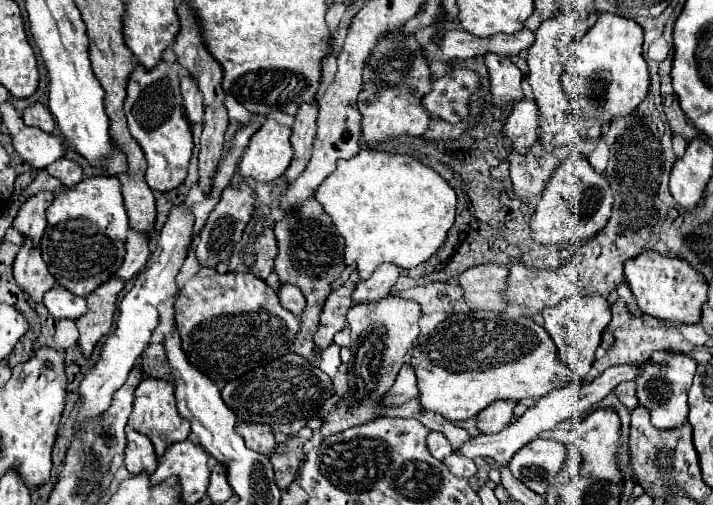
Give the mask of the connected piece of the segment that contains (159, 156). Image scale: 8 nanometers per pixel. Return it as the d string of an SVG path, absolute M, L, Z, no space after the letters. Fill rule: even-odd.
M160 61L156 67L146 69L144 65L136 65L128 81L128 97L124 101L124 111L128 117L128 129L132 137L140 143L148 169L146 183L156 191L176 189L188 173L188 161L192 157L192 131L190 123L202 123L204 117L204 97L200 97L200 89L192 75L182 77L180 81L180 65L170 61ZM182 87L182 93L180 93ZM184 101L184 107L182 107ZM186 109L186 117L184 117Z

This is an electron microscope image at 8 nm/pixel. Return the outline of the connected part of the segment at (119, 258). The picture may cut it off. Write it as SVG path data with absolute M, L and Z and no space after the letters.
M96 175L82 179L78 185L56 195L46 211L46 217L48 227L38 247L44 263L60 285L52 287L44 295L44 305L54 319L78 319L86 313L84 297L114 277L126 255L126 231L130 223L118 177Z

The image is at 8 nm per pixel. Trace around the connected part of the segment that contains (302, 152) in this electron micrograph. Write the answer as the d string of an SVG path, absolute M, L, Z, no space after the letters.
M302 105L296 115L296 123L292 127L292 147L294 147L294 159L290 167L284 173L286 185L290 185L308 165L308 157L312 157L312 143L316 137L316 117L318 117L318 105Z

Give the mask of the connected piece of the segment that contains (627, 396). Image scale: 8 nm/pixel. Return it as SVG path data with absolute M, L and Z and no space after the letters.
M630 381L630 383L620 383L616 389L614 389L616 397L624 403L626 409L634 409L638 405L638 399L636 399L636 385Z

